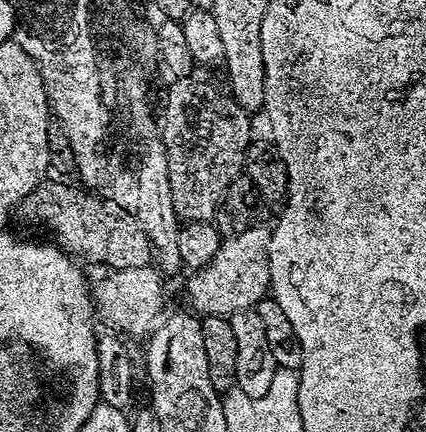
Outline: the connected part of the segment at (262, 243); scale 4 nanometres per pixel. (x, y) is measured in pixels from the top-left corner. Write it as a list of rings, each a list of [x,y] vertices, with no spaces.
[[[254,223],[232,234],[219,247],[209,265],[196,270],[189,281],[188,308],[206,317],[230,318],[235,313],[252,310],[270,292],[269,248],[273,238],[270,226]]]

